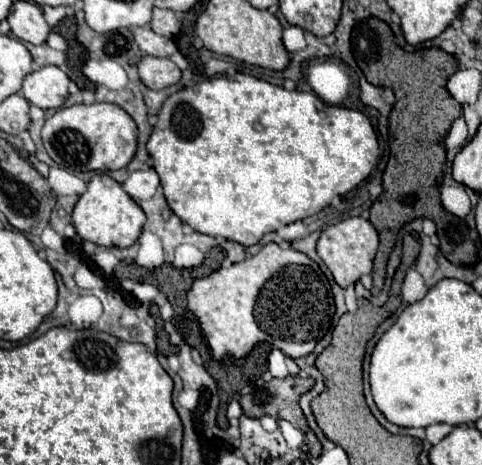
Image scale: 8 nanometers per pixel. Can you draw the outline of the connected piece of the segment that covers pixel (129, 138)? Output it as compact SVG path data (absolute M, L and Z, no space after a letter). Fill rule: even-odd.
M95 102L95 104L75 104L69 108L59 108L41 130L43 146L47 154L63 168L73 172L89 170L121 170L125 168L137 152L137 124L135 120L117 104Z

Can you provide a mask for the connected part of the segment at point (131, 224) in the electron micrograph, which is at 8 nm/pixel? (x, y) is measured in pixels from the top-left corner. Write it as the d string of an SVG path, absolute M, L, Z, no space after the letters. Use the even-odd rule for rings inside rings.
M95 174L87 186L87 192L79 198L73 210L73 226L83 240L97 246L129 248L139 238L145 224L145 212L139 204L123 190L123 186L107 174Z

